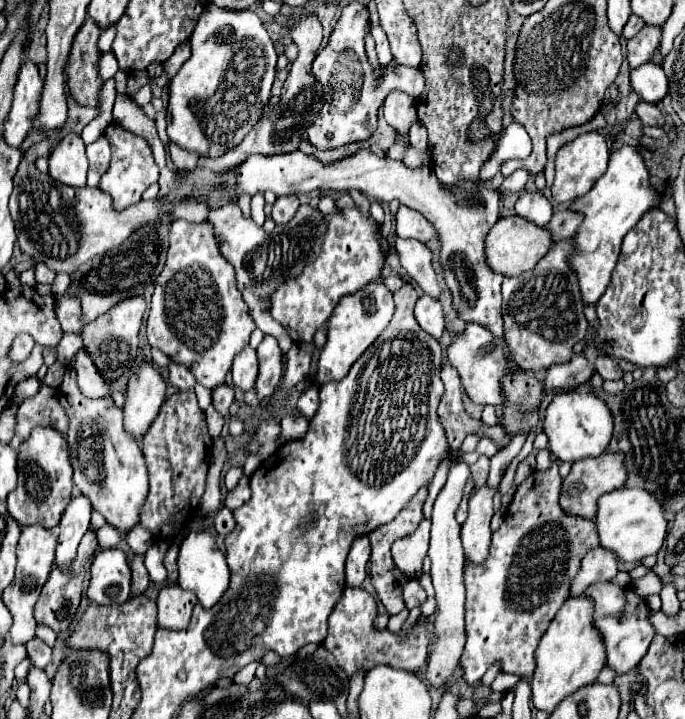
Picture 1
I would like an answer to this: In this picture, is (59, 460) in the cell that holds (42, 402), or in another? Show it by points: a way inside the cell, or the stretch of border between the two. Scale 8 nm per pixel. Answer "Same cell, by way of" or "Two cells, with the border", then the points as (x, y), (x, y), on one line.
Two cells, with the border (17, 441), (25, 440), (31, 434), (31, 431), (35, 429), (35, 427), (40, 426), (56, 429), (57, 431), (60, 431), (62, 434), (65, 435)

